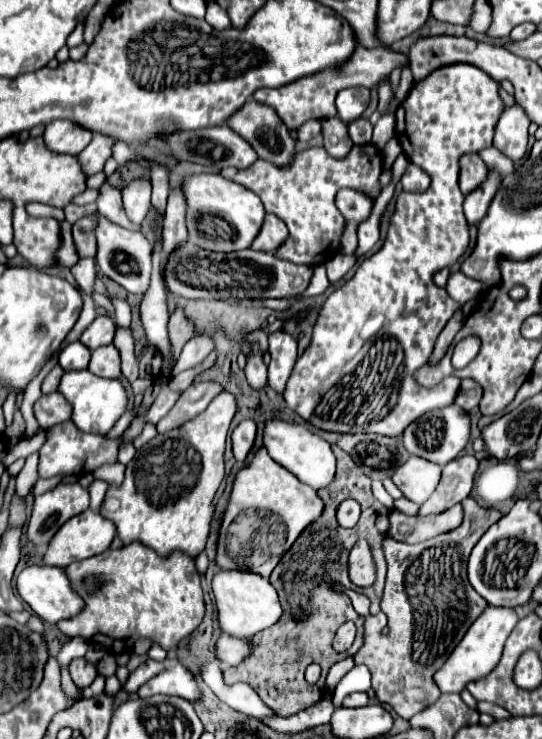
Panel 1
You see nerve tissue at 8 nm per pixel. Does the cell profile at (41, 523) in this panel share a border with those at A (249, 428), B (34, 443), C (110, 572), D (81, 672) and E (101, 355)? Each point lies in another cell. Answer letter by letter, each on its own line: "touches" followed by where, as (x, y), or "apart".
A: apart
B: apart
C: apart
D: apart
E: apart

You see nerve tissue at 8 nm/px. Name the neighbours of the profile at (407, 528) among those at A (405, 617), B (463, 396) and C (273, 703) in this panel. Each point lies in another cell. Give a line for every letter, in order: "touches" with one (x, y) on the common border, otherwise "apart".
A: touches (434, 535)
B: apart
C: touches (388, 523)

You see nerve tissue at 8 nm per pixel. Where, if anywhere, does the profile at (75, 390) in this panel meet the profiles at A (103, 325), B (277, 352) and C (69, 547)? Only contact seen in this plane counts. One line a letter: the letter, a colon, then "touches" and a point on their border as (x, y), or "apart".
A: apart
B: apart
C: apart

